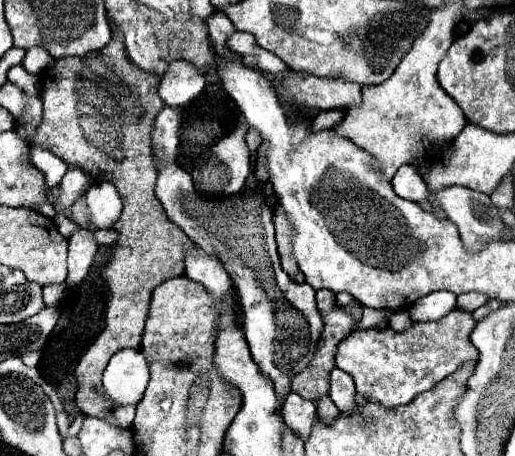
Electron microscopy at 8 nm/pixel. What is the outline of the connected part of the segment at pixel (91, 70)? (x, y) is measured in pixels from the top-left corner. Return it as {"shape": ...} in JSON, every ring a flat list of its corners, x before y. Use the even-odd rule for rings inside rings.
{"shape":[[112,25,112,39,108,45,100,51,90,51,84,57,62,57,56,59,52,69,46,69,40,73,42,81,42,121,36,127,34,135,30,135,28,145,42,147,58,155,70,165,80,167,84,173,88,173,92,179,100,181,110,181,116,185,124,199,124,211,120,219,114,223,114,229,119,233,118,241,113,245,112,258,104,277,110,287,110,303,106,307,106,327,98,335,98,339,88,347,88,351,80,357,76,365,76,381,78,381,78,391,76,391,76,405,86,417,98,417,106,419,110,411,114,411,112,401,108,399,104,387,102,387,102,373,106,369,106,363,110,357,126,347,138,349,142,343,142,333,144,333,144,321,148,315,148,305,152,291,172,279,180,277,184,273,184,249,190,249,194,243,182,233,166,215,162,209,160,201,154,195,154,185,156,185,156,167,152,161,152,149,150,149,150,131,154,117,164,109,164,103,158,95,158,77,154,73,142,71,138,65,130,63,126,59,126,51,122,47,122,33],[136,107,142,109,140,117,132,117,132,109]]}

